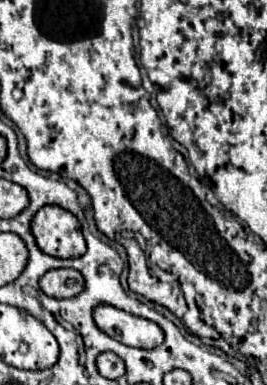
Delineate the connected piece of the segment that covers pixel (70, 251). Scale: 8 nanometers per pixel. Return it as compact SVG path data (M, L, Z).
M42 206L34 214L30 230L38 248L48 256L76 258L86 252L78 218L60 206Z

